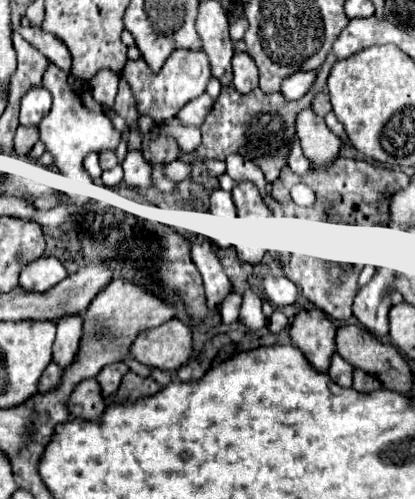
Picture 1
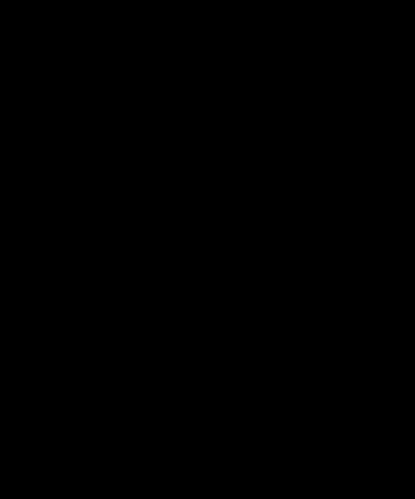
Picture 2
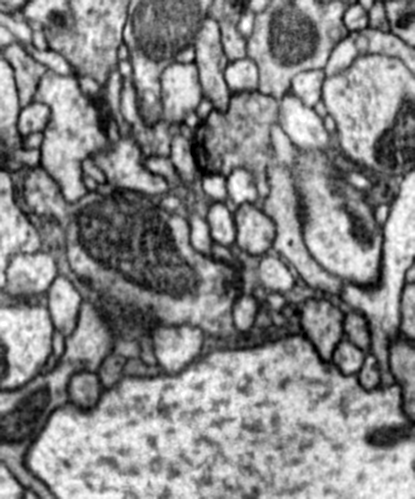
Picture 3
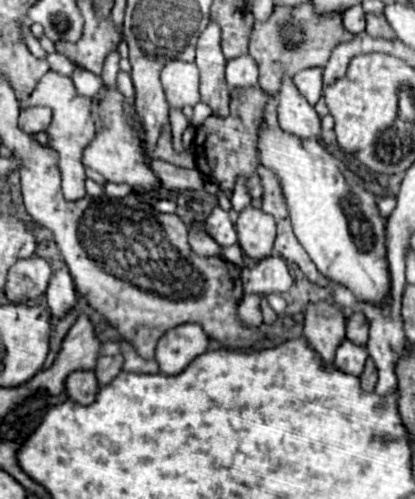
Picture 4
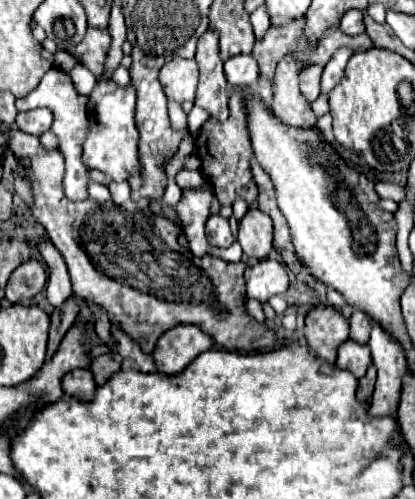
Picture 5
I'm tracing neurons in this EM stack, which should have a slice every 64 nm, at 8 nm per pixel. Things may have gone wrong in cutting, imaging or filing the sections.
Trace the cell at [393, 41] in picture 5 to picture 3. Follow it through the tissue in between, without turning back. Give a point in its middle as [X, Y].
[378, 20]

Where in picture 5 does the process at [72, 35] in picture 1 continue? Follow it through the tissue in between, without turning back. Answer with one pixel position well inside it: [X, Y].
[93, 51]

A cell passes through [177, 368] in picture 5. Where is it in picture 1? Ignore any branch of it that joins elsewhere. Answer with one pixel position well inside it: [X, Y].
[168, 348]

